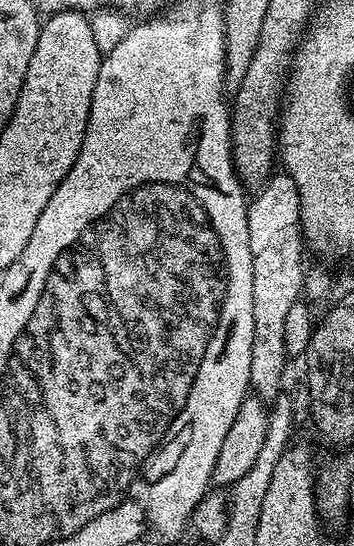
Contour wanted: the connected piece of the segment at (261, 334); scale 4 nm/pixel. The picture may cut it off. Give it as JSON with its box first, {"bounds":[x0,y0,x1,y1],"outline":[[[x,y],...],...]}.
{"bounds":[247,173,307,401],"outline":[[[274,173],[267,185],[252,196],[247,229],[253,258],[251,297],[255,317],[249,386],[262,400],[272,401],[281,392],[280,377],[290,358],[283,345],[283,325],[291,305],[302,298],[307,270],[307,263],[304,263],[307,247],[301,229],[301,198],[290,175]]]}

